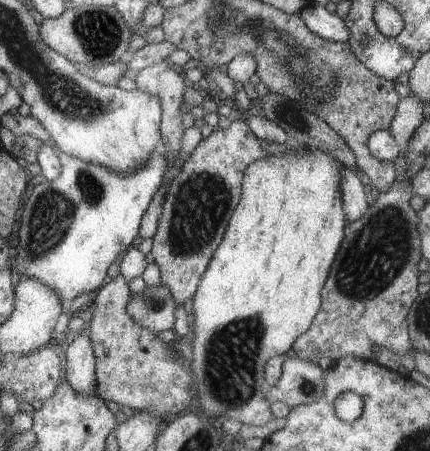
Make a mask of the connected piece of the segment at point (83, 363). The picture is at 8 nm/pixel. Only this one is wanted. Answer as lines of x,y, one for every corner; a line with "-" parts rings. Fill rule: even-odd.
88,331
68,346
66,353
66,382
72,390
84,396
96,396
96,359

